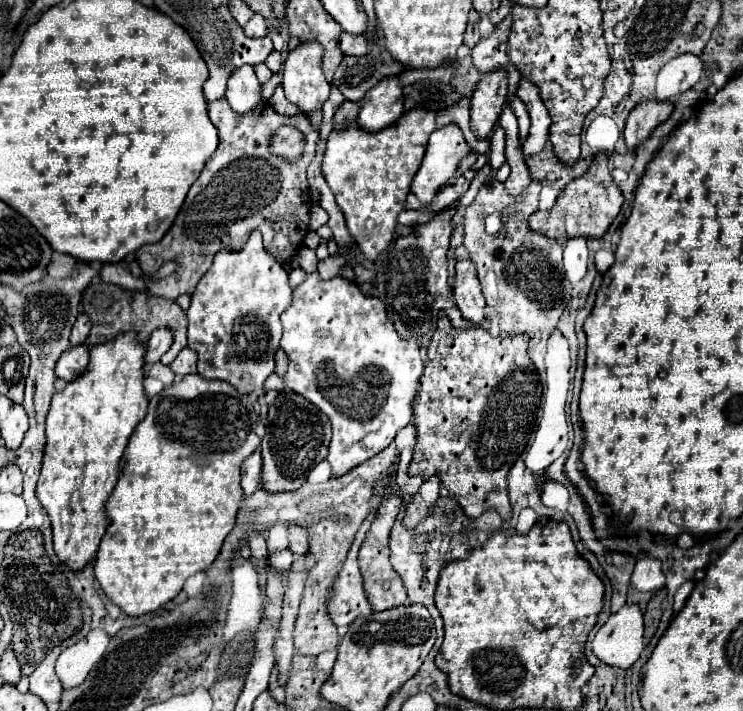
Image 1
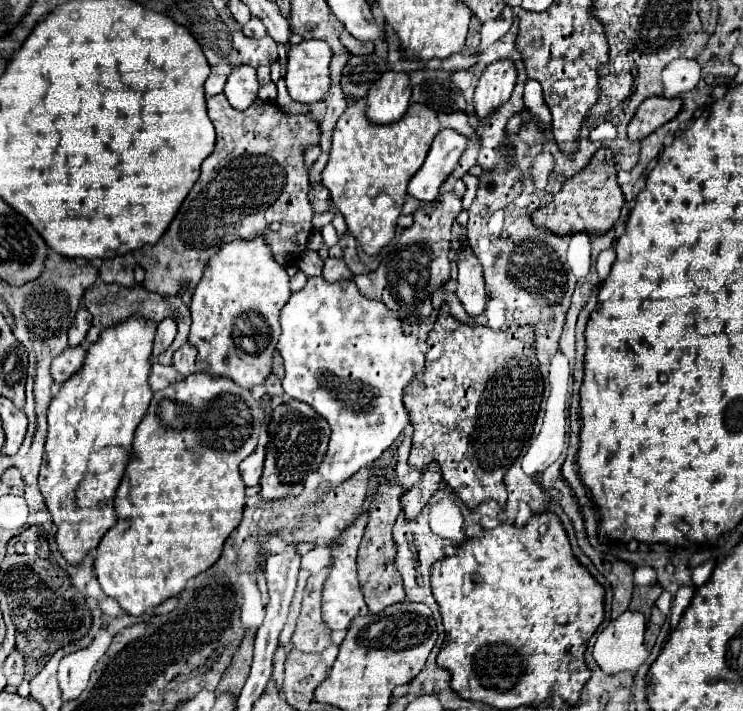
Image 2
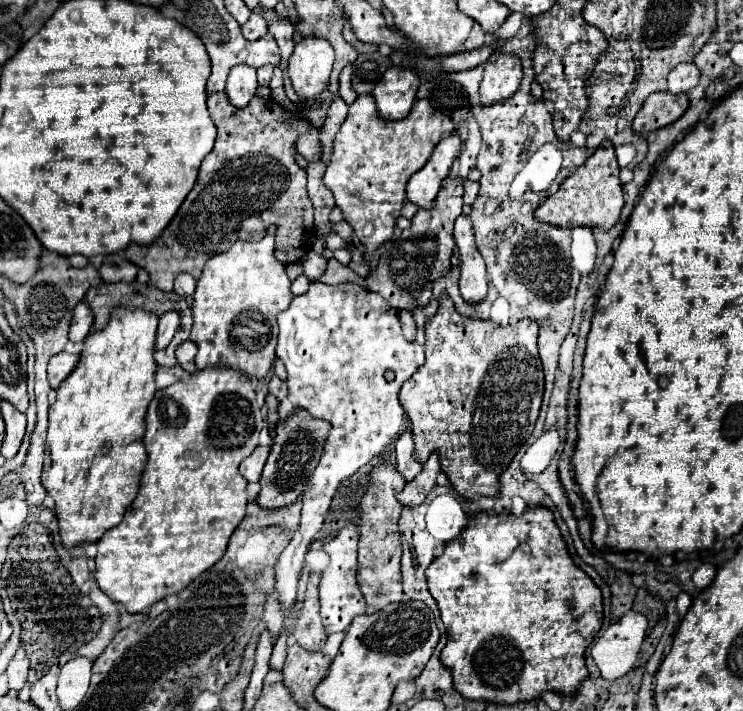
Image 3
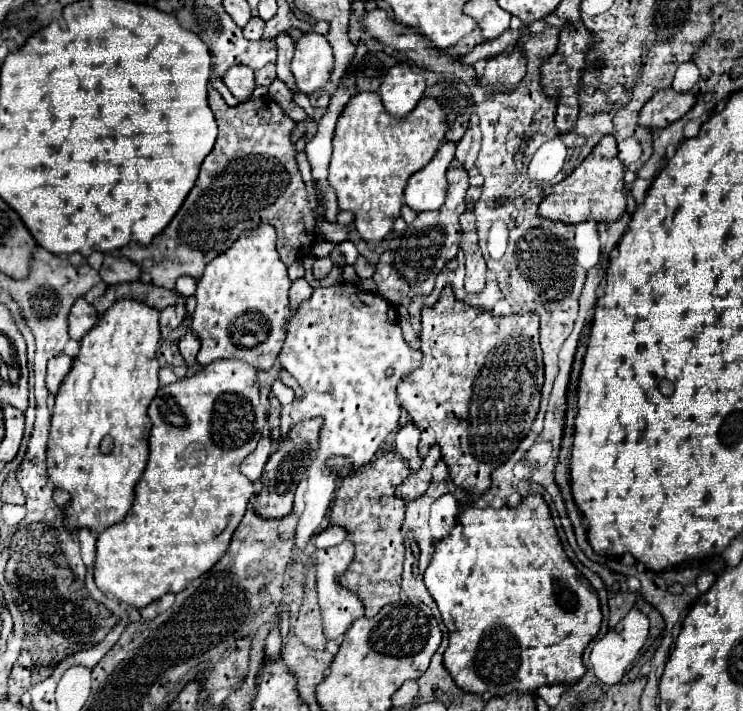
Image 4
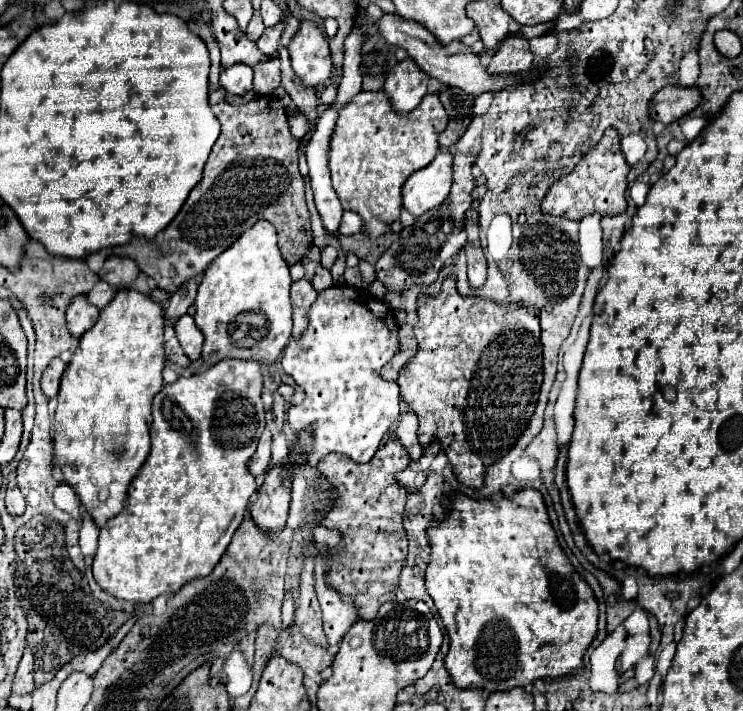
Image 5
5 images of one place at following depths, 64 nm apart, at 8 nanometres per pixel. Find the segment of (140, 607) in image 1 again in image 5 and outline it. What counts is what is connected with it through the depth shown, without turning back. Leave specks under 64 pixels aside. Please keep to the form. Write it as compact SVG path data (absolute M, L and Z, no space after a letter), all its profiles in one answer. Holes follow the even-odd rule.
M220 360L218 364L210 366L204 372L192 374L190 378L178 378L174 384L166 384L158 392L158 396L152 402L154 422L152 422L152 448L150 448L148 460L144 462L144 466L140 468L140 472L136 474L136 478L130 484L130 490L128 490L130 496L128 496L128 504L126 504L124 512L118 514L116 518L108 520L104 524L104 528L100 528L98 550L96 550L96 556L94 556L94 580L104 592L112 594L114 598L132 602L132 604L146 604L146 602L152 602L154 598L158 598L160 594L178 592L186 582L190 582L194 578L208 576L212 572L212 568L218 564L218 560L226 552L226 546L230 544L232 534L240 526L240 522L244 518L244 512L246 512L246 506L248 506L248 500L256 490L256 482L250 476L250 472L246 468L246 462L256 452L258 440L260 440L260 436L264 432L264 426L266 426L266 422L264 422L264 418L266 418L264 412L266 410L264 410L264 404L260 400L260 394L262 394L260 364L248 362L248 360Z

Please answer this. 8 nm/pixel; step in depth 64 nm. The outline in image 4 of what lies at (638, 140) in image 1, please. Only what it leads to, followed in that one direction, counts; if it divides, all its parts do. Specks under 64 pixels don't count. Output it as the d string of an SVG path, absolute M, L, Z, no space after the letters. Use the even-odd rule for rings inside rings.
M660 90L656 92L640 110L638 122L644 128L656 130L656 128L664 128L672 122L676 122L678 118L682 118L692 106L694 106L696 98L692 92L672 92L672 90Z

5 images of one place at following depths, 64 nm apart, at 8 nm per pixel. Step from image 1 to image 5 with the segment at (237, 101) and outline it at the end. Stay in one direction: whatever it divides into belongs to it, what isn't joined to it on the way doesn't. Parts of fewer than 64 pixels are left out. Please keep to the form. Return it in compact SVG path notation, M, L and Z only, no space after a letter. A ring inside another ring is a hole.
M234 64L232 68L220 72L220 84L228 92L242 96L252 90L252 68L246 64Z

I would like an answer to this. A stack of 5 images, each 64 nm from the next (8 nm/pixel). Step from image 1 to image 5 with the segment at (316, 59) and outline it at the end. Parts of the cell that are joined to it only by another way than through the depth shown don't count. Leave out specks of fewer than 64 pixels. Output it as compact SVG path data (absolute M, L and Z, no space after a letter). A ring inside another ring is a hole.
M302 22L298 34L290 42L290 58L294 74L304 86L316 88L328 84L332 76L330 48L322 30L312 22Z

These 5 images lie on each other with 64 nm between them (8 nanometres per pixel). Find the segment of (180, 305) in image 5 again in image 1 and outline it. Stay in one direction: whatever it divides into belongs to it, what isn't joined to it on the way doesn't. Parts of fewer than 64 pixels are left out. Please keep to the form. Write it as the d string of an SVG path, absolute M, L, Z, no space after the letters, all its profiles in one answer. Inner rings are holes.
M168 328L154 330L146 342L146 352L144 352L146 366L152 366L154 362L158 362L160 356L170 348L170 344L172 344L172 334Z

